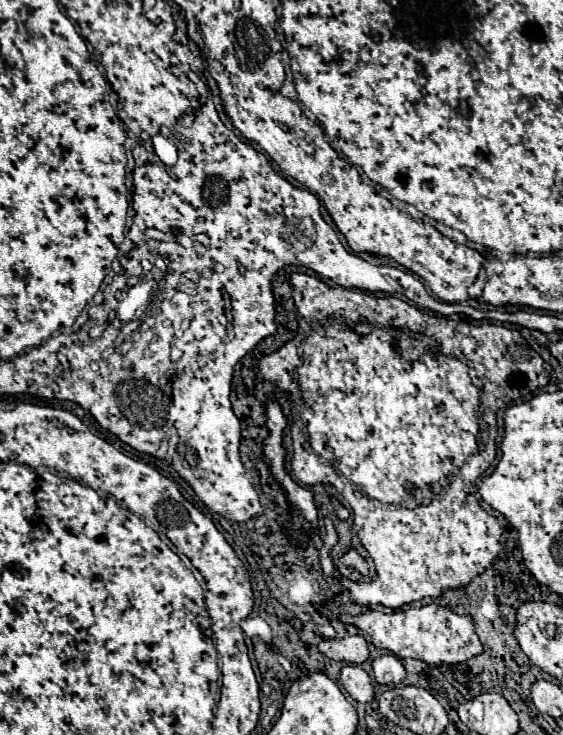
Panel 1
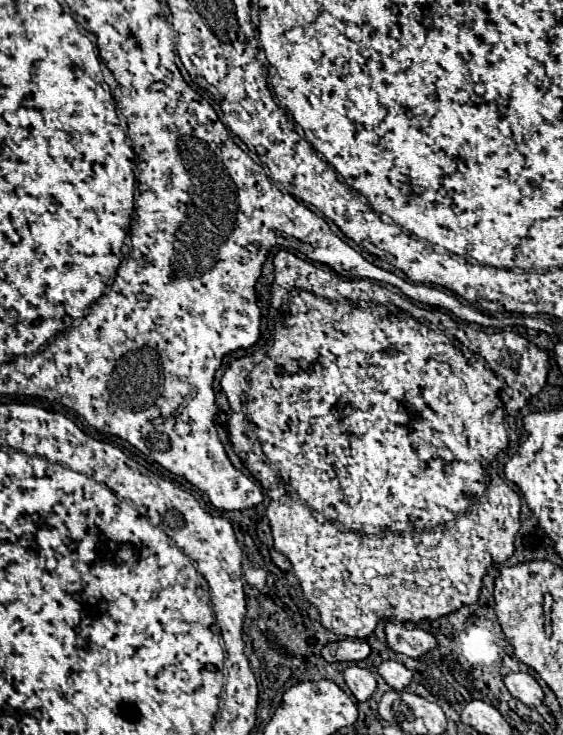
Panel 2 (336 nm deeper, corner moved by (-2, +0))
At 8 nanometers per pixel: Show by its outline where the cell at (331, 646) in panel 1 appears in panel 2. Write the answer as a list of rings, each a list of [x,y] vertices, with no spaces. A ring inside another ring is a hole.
[[[351,638],[325,644],[321,650],[327,662],[359,662],[359,660],[365,660],[369,652],[371,648],[365,640],[351,640]]]

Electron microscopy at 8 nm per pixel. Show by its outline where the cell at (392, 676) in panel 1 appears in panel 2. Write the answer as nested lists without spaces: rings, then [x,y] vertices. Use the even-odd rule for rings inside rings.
[[[385,660],[379,664],[377,672],[381,674],[381,678],[393,688],[393,690],[403,690],[409,682],[411,682],[411,670],[407,670],[403,664],[393,662],[393,660]]]

